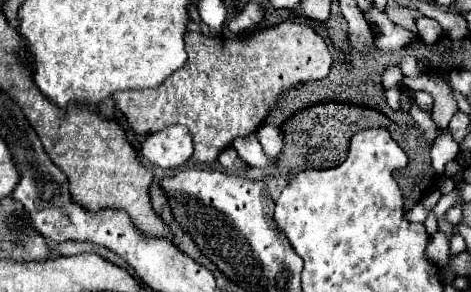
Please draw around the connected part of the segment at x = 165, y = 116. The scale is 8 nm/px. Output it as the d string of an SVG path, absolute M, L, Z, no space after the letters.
M284 21L272 29L262 29L256 35L246 35L244 39L230 41L226 37L208 39L202 33L188 31L184 35L184 45L188 61L182 69L172 73L170 79L162 81L154 89L116 93L114 103L116 109L120 109L120 113L126 117L132 131L140 137L160 133L162 129L172 125L188 127L194 141L194 153L184 165L192 167L212 167L218 161L220 153L228 149L238 137L248 137L256 133L260 125L266 123L266 117L278 105L278 101L288 89L316 79L324 79L332 69L332 53L328 49L326 39L318 35L306 21Z

